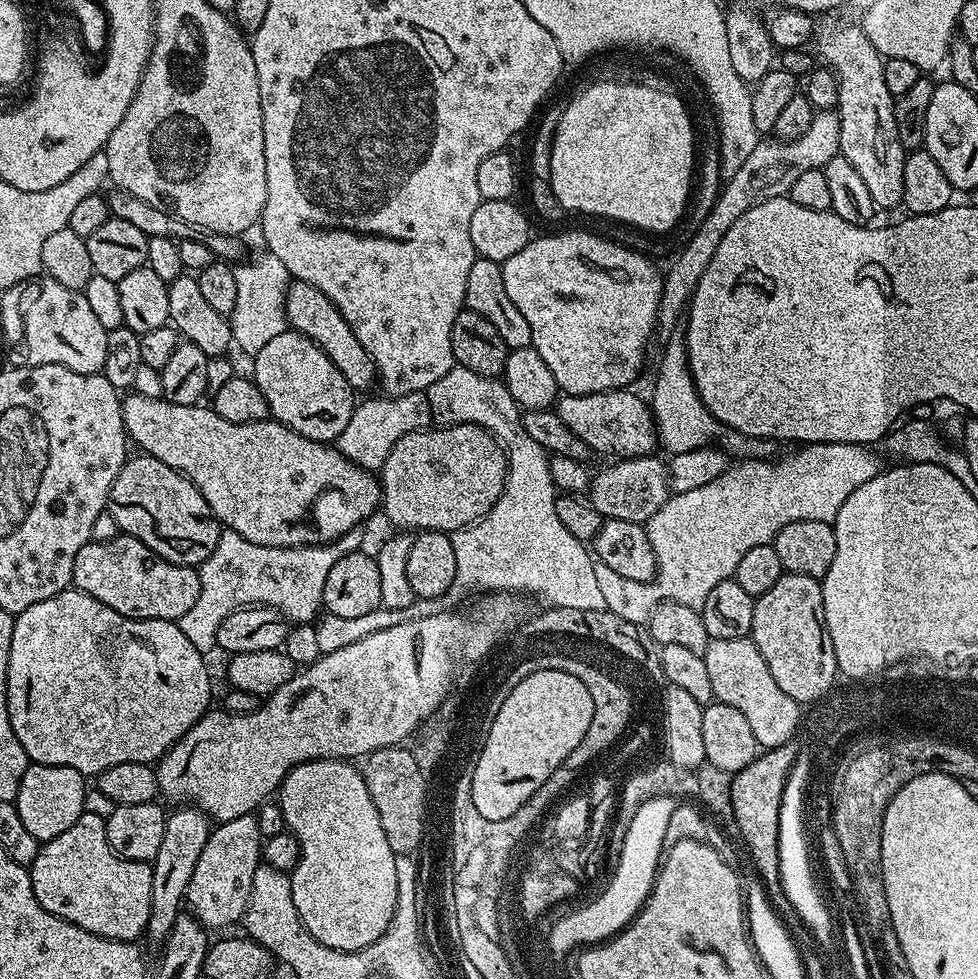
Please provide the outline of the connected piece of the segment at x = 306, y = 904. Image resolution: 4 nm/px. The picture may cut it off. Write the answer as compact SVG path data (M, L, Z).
M347 759L308 760L304 764L299 764L297 768L290 769L284 775L278 789L278 797L280 796L278 811L284 817L287 831L291 832L297 842L300 843L300 857L290 873L292 893L294 894L294 910L298 910L298 918L304 923L306 930L310 930L310 934L314 934L314 938L318 938L318 942L322 942L322 946L330 946L339 952L357 952L374 942L378 942L378 938L382 938L386 934L386 930L394 918L394 910L398 902L397 853L392 852L390 842L386 842L386 834L382 830L378 810L374 810L374 798L370 798L370 790L366 790L363 771L357 765L355 768L352 764L355 763L349 762Z

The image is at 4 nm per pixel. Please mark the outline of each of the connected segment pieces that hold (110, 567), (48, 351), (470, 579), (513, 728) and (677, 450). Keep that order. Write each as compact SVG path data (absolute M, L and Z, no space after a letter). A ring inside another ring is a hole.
M117 534L113 540L106 542L92 540L86 546L82 546L82 550L78 550L78 558L74 558L72 584L80 591L98 598L98 602L110 606L110 610L118 610L118 614L126 618L177 622L186 611L190 610L190 606L197 602L200 592L199 582L200 573L195 567L170 562L147 548L138 538L123 534Z
M41 274L23 285L21 310L25 327L22 350L27 364L57 364L82 374L99 373L103 369L108 331L91 312L83 291L67 289L54 278Z
M454 366L438 382L434 382L427 390L432 419L437 425L473 424L484 428L500 443L504 455L508 457L508 477L504 483L504 493L494 502L494 506L481 520L459 528L451 533L456 559L456 582L459 588L488 588L484 590L503 590L509 594L533 592L544 604L554 608L570 610L602 611L606 609L603 593L599 590L598 577L594 575L594 556L586 547L585 541L574 538L566 526L558 518L556 497L558 489L550 478L550 453L548 449L538 446L530 434L526 434L522 409L514 402L510 390L503 379L495 376L474 374L474 370L466 370Z
M540 672L540 676L532 676L532 680L524 680L520 688L514 688L510 696L502 704L489 728L488 736L480 748L476 769L476 804L480 804L480 813L484 816L508 816L552 768L564 757L564 752L584 736L584 728L588 728L588 716L592 716L591 700L588 692L576 684L571 676L560 675L560 672Z
M672 334L665 340L668 341L664 344L664 353L661 354L660 365L656 368L656 381L652 384L652 396L650 395L652 417L656 419L656 435L662 448L665 448L668 454L672 456L686 454L687 452L696 452L699 448L711 448L713 450L721 448L726 455L736 456L732 458L735 458L737 461L773 459L777 455L777 441L763 440L761 436L747 436L746 434L742 434L738 430L734 430L730 426L718 422L718 418L714 418L714 414L710 414L710 410L706 410L706 406L694 386L694 378L690 374L688 348L684 345L683 339L679 335Z

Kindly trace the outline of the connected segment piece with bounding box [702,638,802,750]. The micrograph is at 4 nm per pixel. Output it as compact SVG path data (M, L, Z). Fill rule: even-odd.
M722 638L721 640L709 640L706 650L702 654L706 662L706 671L710 674L710 686L712 687L712 695L717 701L726 706L734 706L734 710L739 710L746 718L746 722L750 726L750 730L754 730L754 738L757 745L761 749L767 750L774 746L782 746L789 743L793 739L792 735L796 732L796 727L802 723L802 706L794 699L790 698L790 694L786 694L782 690L782 686L778 686L778 682L774 682L774 674L770 674L770 666L766 666L766 658L762 658L762 654L758 654L758 646L753 644L748 638Z

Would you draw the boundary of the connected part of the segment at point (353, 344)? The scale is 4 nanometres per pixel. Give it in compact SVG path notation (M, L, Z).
M292 280L286 290L284 309L288 328L293 332L301 332L306 338L313 340L324 351L326 358L330 358L330 362L334 362L334 366L342 370L342 378L346 378L351 388L360 390L377 383L378 373L370 354L366 354L362 342L354 338L354 330L350 330L338 306L334 306L334 302L330 302L330 298L326 298L326 294L318 290L318 286L310 286L310 282Z

